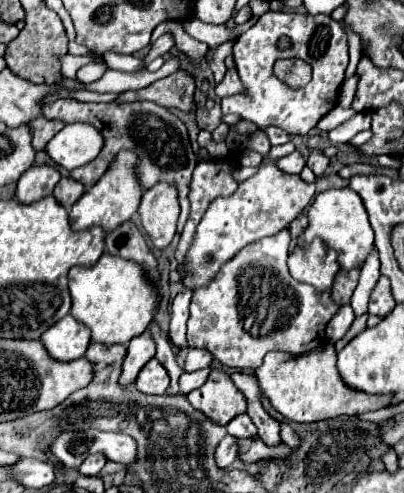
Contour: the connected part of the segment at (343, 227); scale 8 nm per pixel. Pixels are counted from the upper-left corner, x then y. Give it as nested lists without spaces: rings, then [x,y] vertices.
[[[342,187],[342,189],[328,189],[318,193],[314,203],[308,207],[308,219],[310,225],[298,237],[298,245],[308,245],[314,237],[320,237],[326,245],[338,251],[338,263],[342,269],[348,271],[364,263],[366,255],[374,245],[374,231],[366,217],[366,207],[356,191],[352,191],[350,187]]]

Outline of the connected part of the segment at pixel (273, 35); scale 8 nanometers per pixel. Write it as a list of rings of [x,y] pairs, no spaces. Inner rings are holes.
[[[268,11],[258,19],[252,29],[242,33],[234,41],[234,59],[246,93],[224,97],[222,113],[236,113],[262,131],[272,125],[284,129],[290,135],[306,135],[338,103],[338,89],[348,67],[348,37],[344,27],[330,15]],[[282,37],[290,41],[290,45],[284,49],[280,47]],[[288,57],[300,57],[312,67],[312,81],[306,87],[288,87],[272,73],[274,59]]]

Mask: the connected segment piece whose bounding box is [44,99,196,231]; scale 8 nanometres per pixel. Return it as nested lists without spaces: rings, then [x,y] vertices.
[[[58,99],[56,103],[50,103],[44,107],[44,117],[48,119],[60,119],[64,123],[92,123],[96,129],[104,135],[104,149],[102,153],[90,161],[84,167],[72,169],[70,177],[80,181],[84,187],[92,187],[110,167],[114,161],[116,153],[120,149],[130,149],[136,151],[140,157],[140,167],[138,167],[138,179],[144,189],[162,183],[162,181],[174,181],[180,193],[180,217],[178,217],[178,231],[184,229],[184,223],[190,213],[190,201],[188,201],[188,191],[190,191],[190,181],[192,181],[192,171],[196,167],[196,155],[192,153],[190,141],[188,141],[188,131],[184,123],[172,115],[168,109],[152,103],[152,101],[134,101],[134,103],[80,103],[74,99]]]

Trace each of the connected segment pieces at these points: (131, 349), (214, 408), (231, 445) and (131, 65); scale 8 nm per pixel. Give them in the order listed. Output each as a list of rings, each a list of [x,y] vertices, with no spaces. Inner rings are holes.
[[[144,331],[142,335],[134,337],[128,345],[128,355],[124,359],[124,367],[122,367],[122,375],[120,375],[120,383],[128,385],[134,383],[138,371],[156,355],[156,345],[154,339],[150,337],[150,331]]]
[[[214,369],[208,381],[188,395],[188,401],[216,425],[228,425],[236,415],[246,413],[244,393],[236,389],[230,375],[220,369]]]
[[[226,435],[214,451],[214,461],[216,465],[220,465],[220,469],[226,469],[234,459],[236,459],[236,439]]]
[[[106,51],[104,59],[112,69],[118,69],[118,71],[132,71],[134,73],[134,71],[140,71],[140,65],[142,65],[142,59],[136,59],[132,55],[120,55],[114,51]]]

